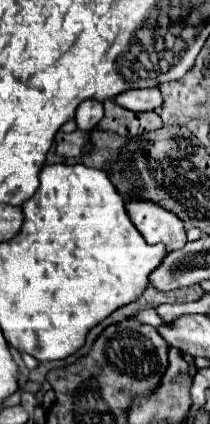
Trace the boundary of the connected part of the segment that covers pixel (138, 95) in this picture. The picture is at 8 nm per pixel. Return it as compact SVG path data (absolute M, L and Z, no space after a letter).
M134 88L116 96L114 102L134 112L156 110L162 104L162 92L158 88Z

